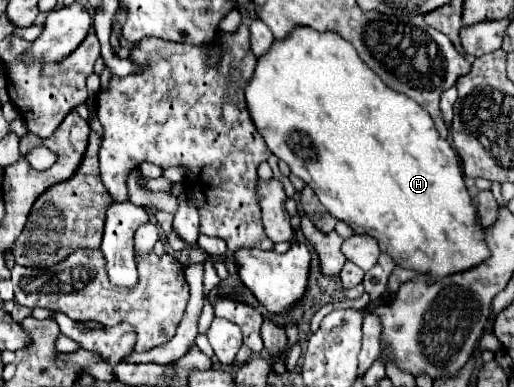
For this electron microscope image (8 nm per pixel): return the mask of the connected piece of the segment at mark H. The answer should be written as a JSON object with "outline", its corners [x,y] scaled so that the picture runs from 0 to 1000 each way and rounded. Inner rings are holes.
{"outline":[[[576,72],[556,103],[549,109],[533,109],[525,134],[514,140],[494,181],[494,202],[486,207],[486,217],[479,222],[479,264],[482,264],[482,284],[486,300],[502,331],[502,341],[514,351],[521,382],[545,408],[553,413],[568,450],[576,450],[580,460],[588,460],[619,506],[619,517],[626,522],[626,532],[634,532],[638,548],[646,548],[658,568],[673,574],[689,605],[712,605],[724,610],[739,646],[751,651],[763,672],[770,672],[770,687],[790,693],[790,698],[809,698],[817,708],[833,713],[833,729],[848,729],[860,724],[864,713],[875,713],[883,703],[899,703],[899,698],[914,698],[918,687],[938,682],[942,672],[953,667],[953,646],[946,636],[942,620],[942,589],[930,574],[930,543],[922,537],[922,517],[911,501],[907,470],[903,470],[903,450],[899,434],[891,424],[891,398],[883,393],[883,382],[860,362],[844,331],[844,315],[837,310],[837,295],[825,289],[805,258],[798,258],[794,248],[782,248],[759,227],[751,227],[751,217],[743,217],[743,207],[735,207],[735,196],[696,150],[696,140],[689,134],[689,119],[681,119],[669,98],[661,98],[654,83],[615,83],[607,72]],[[576,346],[595,346],[607,362],[607,382],[615,393],[615,408],[607,413],[588,413],[572,398],[568,388],[568,351]]]}

